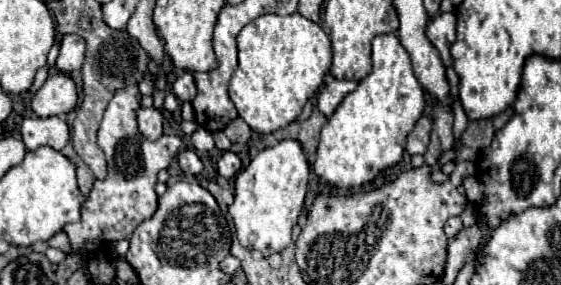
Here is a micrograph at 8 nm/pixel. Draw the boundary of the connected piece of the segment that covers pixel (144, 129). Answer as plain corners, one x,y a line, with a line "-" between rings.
139,108
137,110
137,126
139,132
147,140
157,140
163,134
163,116
157,108

